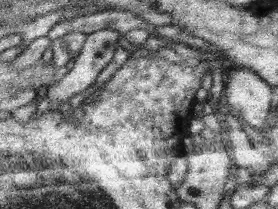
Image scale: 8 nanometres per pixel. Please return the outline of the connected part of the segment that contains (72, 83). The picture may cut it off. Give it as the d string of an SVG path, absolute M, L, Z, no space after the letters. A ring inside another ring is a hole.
M109 29L86 35L85 44L80 49L73 68L47 90L47 97L52 102L50 111L60 113L57 110L60 102L69 103L70 98L102 76L102 71L113 59L116 50L124 48L119 45L122 35L124 34Z

